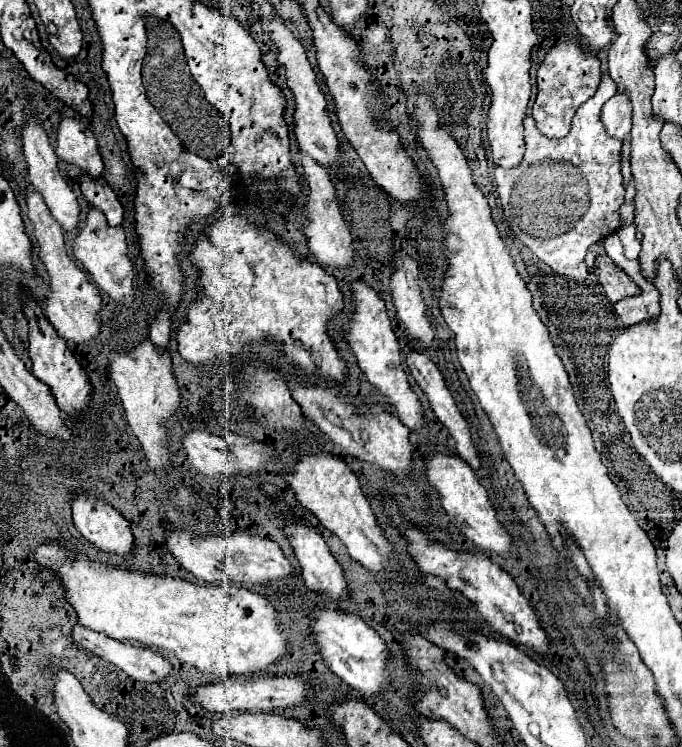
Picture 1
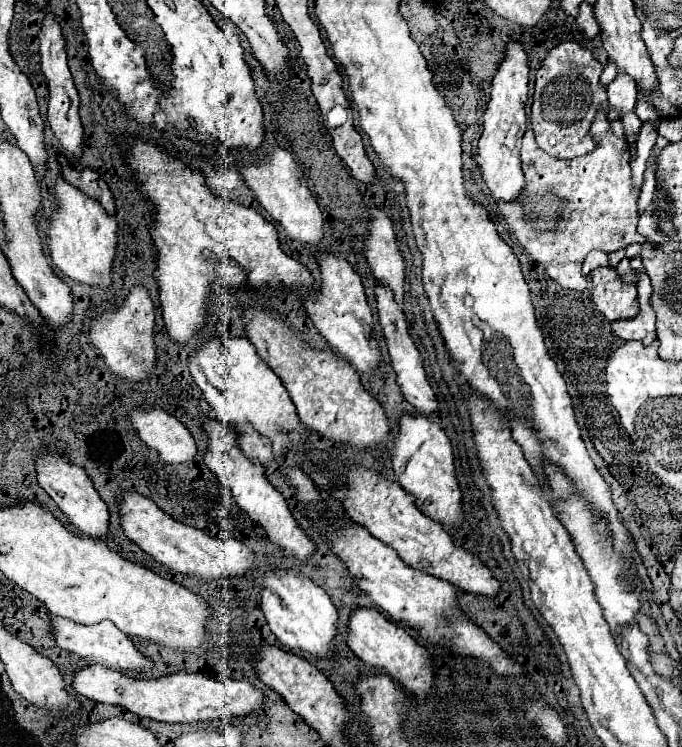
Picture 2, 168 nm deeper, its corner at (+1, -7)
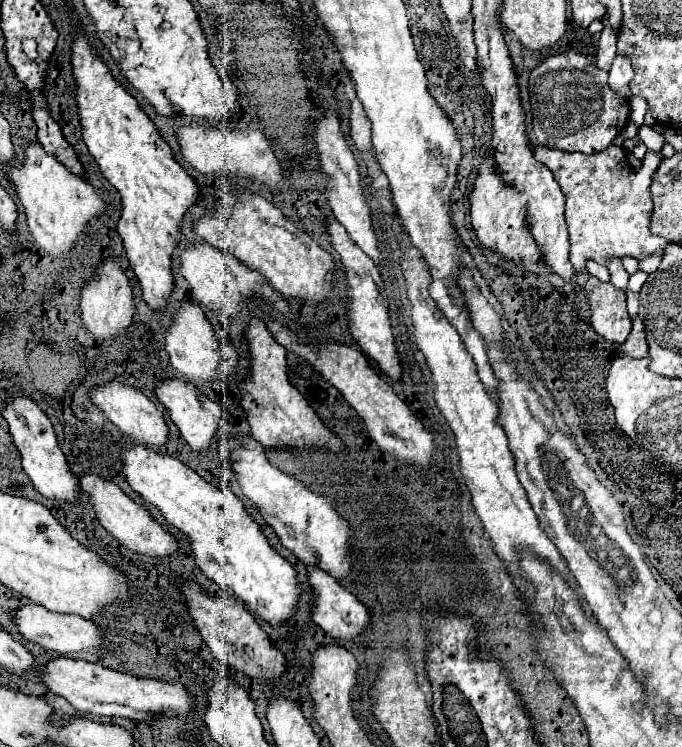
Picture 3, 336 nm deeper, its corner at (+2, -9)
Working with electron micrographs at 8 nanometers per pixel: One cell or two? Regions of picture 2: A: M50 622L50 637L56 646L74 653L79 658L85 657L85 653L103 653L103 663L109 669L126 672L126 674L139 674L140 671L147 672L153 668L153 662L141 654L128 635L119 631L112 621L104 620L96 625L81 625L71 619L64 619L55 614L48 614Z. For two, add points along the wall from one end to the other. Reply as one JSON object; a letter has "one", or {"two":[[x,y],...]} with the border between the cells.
{"A":"one"}

